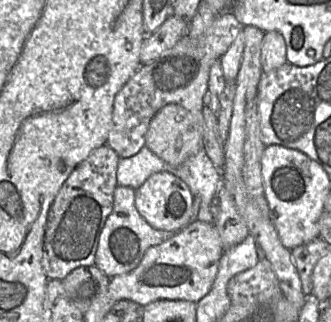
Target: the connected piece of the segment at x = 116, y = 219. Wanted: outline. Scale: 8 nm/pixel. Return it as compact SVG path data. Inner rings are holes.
M117 185L113 198L113 210L102 229L95 255L95 265L109 278L134 270L148 248L163 243L174 234L155 229L146 222L136 209L133 188Z

